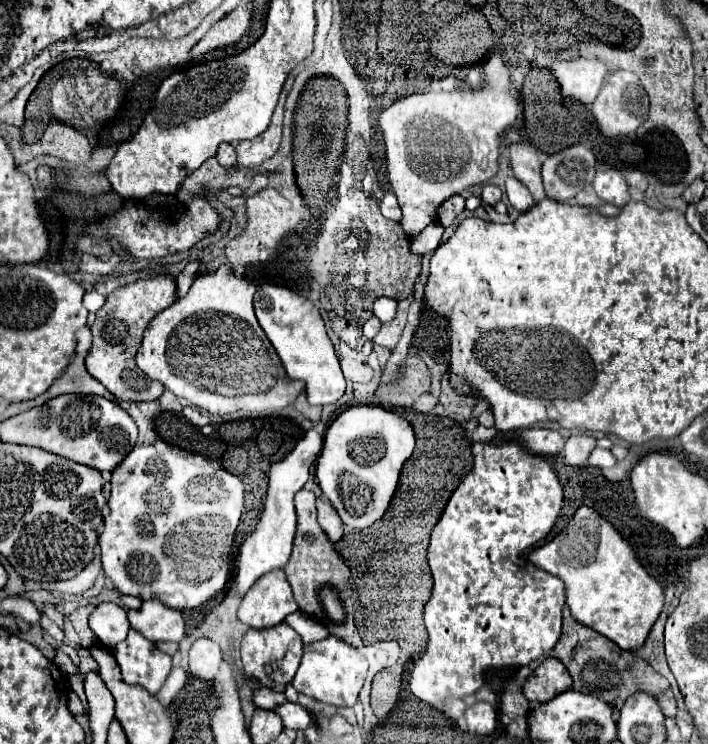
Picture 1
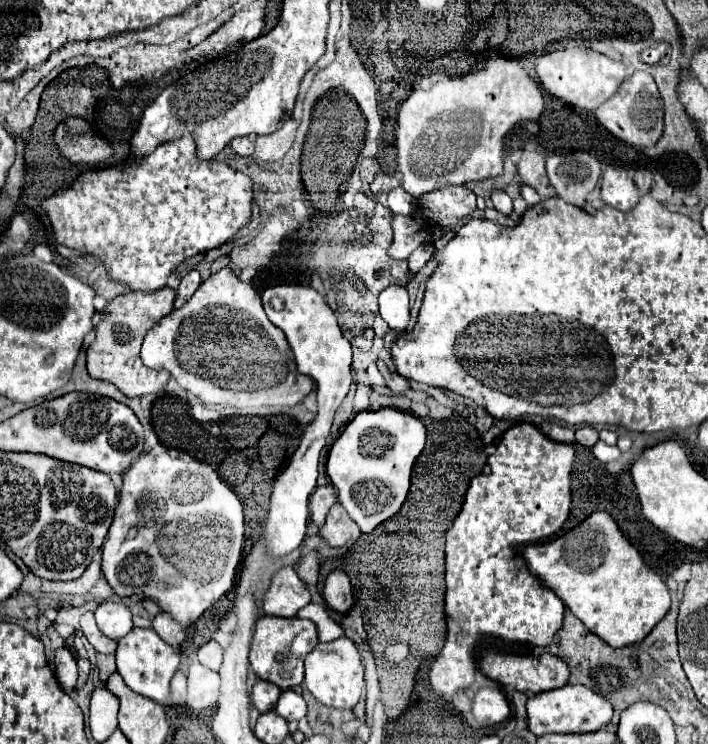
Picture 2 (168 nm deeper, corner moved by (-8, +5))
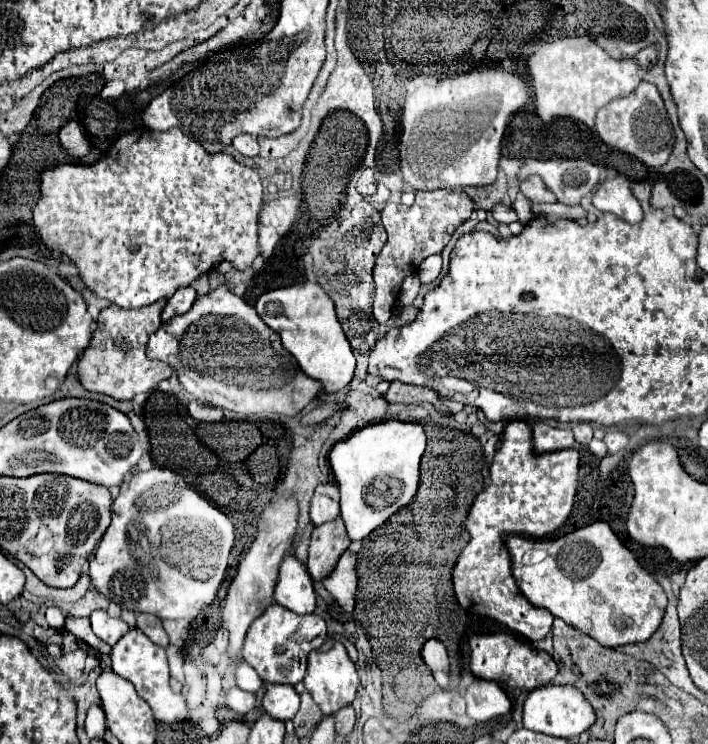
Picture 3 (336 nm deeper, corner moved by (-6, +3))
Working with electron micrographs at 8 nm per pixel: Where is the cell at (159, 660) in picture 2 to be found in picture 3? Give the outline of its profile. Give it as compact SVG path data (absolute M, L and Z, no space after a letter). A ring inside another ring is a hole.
M130 629L114 647L110 653L112 659L112 671L118 673L120 677L128 679L134 687L136 693L152 707L156 721L160 723L176 723L186 717L186 705L184 699L170 689L170 673L168 673L168 659L166 651L156 645L150 637L146 637L140 629Z

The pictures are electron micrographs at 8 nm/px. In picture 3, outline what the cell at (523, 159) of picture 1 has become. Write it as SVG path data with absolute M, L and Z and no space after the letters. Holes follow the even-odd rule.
M530 175L528 179L524 179L524 181L520 183L520 191L522 191L530 201L536 201L536 203L556 203L554 193L550 193L550 189L546 189L544 181L542 181L538 175Z

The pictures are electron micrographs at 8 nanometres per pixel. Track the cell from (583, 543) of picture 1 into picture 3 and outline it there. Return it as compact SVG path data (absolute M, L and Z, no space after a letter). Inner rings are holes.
M596 521L552 541L510 535L506 545L522 595L532 605L546 607L554 617L600 641L600 645L618 647L646 641L662 623L666 593L606 521Z

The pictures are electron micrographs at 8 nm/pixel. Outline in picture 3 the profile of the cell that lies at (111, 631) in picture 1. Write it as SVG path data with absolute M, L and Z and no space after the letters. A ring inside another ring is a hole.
M98 609L90 615L90 621L92 621L92 631L102 639L106 641L108 645L116 645L116 641L128 633L128 625L124 619L120 617L110 617L108 611L104 609Z

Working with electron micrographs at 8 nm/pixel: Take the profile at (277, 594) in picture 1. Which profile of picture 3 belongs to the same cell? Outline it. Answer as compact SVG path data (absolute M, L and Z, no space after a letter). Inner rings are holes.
M286 555L280 563L278 581L274 587L274 603L294 611L296 615L312 613L316 607L312 579L294 555Z

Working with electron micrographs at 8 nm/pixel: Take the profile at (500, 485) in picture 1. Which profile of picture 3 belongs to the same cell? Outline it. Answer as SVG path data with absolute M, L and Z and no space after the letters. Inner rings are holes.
M516 419L506 425L502 439L500 439L500 447L490 465L490 483L476 495L470 507L470 513L466 517L466 523L464 523L464 529L470 533L470 541L458 555L458 561L452 569L452 585L454 585L456 601L460 603L464 611L496 619L508 629L512 629L514 633L520 633L522 637L530 641L538 641L548 635L548 631L552 629L554 617L548 609L534 607L520 593L516 579L512 575L512 569L510 569L510 553L504 541L508 535L516 535L516 533L534 537L534 539L542 539L544 535L554 533L558 527L562 527L572 511L576 485L578 485L578 451L576 449L536 453L532 445L532 429L526 421Z

